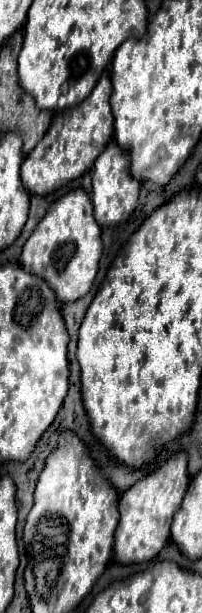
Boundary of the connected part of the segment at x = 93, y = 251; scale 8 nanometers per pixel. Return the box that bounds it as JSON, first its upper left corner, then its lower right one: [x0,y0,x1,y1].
[21,189,101,303]

